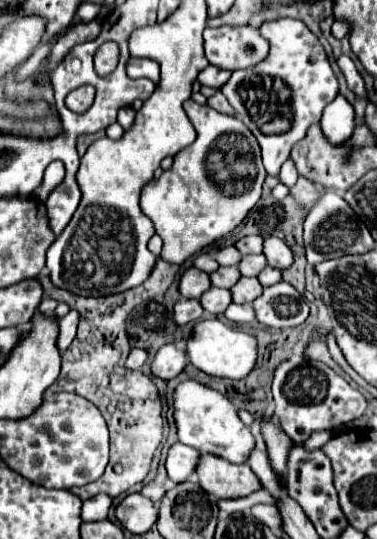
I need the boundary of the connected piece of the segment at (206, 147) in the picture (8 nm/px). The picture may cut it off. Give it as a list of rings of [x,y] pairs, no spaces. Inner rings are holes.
[[[188,100],[184,110],[196,128],[198,138],[174,156],[170,170],[144,186],[140,198],[142,212],[154,222],[156,234],[164,240],[160,258],[178,266],[224,234],[230,234],[260,200],[266,178],[258,140],[238,118],[220,114],[210,106],[200,106],[194,100]],[[208,156],[236,156],[238,160],[232,176],[226,172],[220,176],[216,170],[208,174]]]

